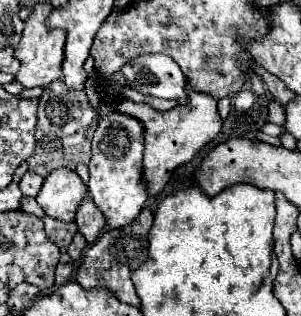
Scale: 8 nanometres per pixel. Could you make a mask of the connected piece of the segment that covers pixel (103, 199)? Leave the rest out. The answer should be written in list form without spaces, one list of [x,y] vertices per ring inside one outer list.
[[[108,112],[98,120],[98,130],[92,138],[92,160],[88,192],[106,218],[108,230],[126,228],[136,220],[144,202],[146,190],[142,184],[142,152],[144,152],[144,128],[134,118],[120,112]]]

